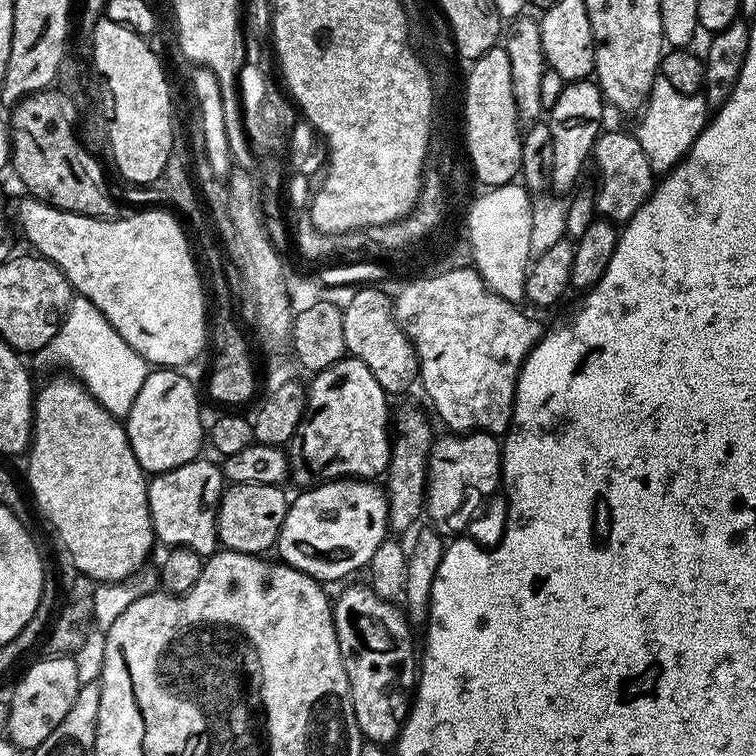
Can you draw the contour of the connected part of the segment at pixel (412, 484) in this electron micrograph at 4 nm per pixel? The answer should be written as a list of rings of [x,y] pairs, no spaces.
[[[408,410],[398,418],[394,426],[391,458],[384,480],[388,493],[389,529],[401,532],[408,526],[417,523],[424,512],[424,495],[427,492],[427,468],[429,450],[432,448],[434,431],[427,418],[416,410]]]

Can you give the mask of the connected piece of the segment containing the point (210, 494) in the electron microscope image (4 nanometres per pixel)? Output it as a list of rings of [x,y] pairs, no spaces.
[[[197,458],[174,470],[157,472],[148,482],[150,518],[156,531],[157,541],[164,546],[189,548],[205,558],[218,550],[216,512],[224,497],[226,481],[224,469],[212,460]]]

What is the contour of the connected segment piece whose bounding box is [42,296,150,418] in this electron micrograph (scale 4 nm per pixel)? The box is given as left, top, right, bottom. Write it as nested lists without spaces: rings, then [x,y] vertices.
[[[76,296],[72,301],[66,318],[60,322],[56,339],[50,341],[42,353],[42,359],[48,364],[56,364],[60,360],[60,343],[72,340],[68,352],[72,355],[72,368],[75,379],[87,388],[97,402],[117,418],[127,417],[134,406],[134,398],[138,398],[138,390],[142,390],[142,382],[146,382],[150,365],[137,354],[134,349],[106,322],[102,310],[94,306],[94,302],[85,296]]]

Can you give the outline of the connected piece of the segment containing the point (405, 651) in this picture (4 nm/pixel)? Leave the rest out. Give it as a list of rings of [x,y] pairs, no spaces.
[[[361,582],[335,597],[332,621],[336,623],[338,650],[348,675],[354,718],[365,741],[388,746],[400,736],[410,711],[413,685],[418,680],[418,648],[412,645],[413,625],[391,600],[384,600]]]

